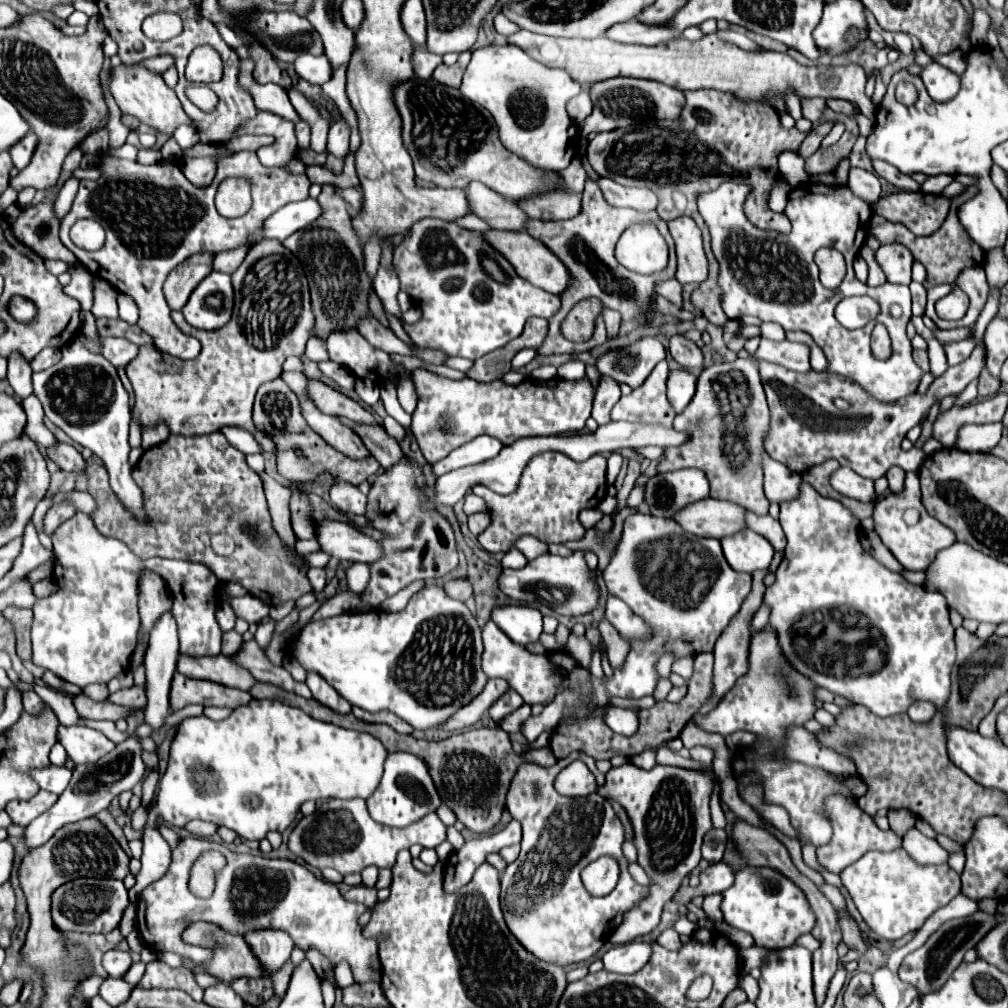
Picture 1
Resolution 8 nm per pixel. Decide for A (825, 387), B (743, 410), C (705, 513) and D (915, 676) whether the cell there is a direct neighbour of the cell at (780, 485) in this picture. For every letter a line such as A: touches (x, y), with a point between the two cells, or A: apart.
A: touches (781, 462)
B: touches (762, 478)
C: apart
D: touches (795, 496)

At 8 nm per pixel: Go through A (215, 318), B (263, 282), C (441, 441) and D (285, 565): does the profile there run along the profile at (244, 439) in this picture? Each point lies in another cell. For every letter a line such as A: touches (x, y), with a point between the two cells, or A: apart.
A: apart
B: touches (245, 431)
C: apart
D: touches (231, 444)

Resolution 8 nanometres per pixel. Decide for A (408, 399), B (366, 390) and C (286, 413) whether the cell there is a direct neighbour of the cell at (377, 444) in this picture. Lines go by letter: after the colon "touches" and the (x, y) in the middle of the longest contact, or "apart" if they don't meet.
A: apart
B: apart
C: touches (376, 460)

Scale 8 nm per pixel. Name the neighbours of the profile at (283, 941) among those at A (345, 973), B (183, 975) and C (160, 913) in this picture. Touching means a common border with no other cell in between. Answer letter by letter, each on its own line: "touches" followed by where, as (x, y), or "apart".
A: apart
B: apart
C: touches (276, 930)

